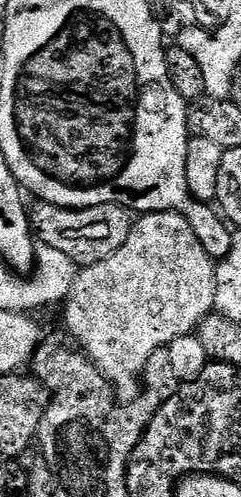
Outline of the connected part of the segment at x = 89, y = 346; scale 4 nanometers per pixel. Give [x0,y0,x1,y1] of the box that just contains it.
[63,209,217,404]

